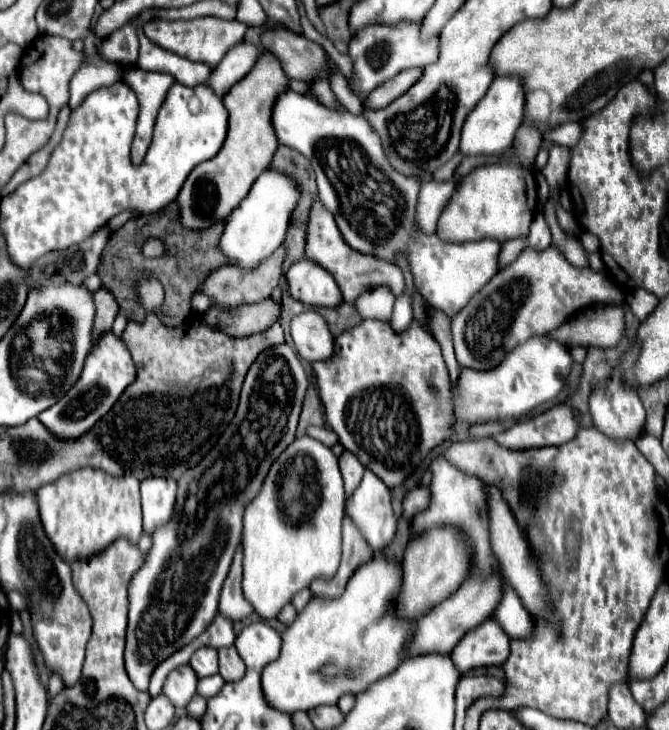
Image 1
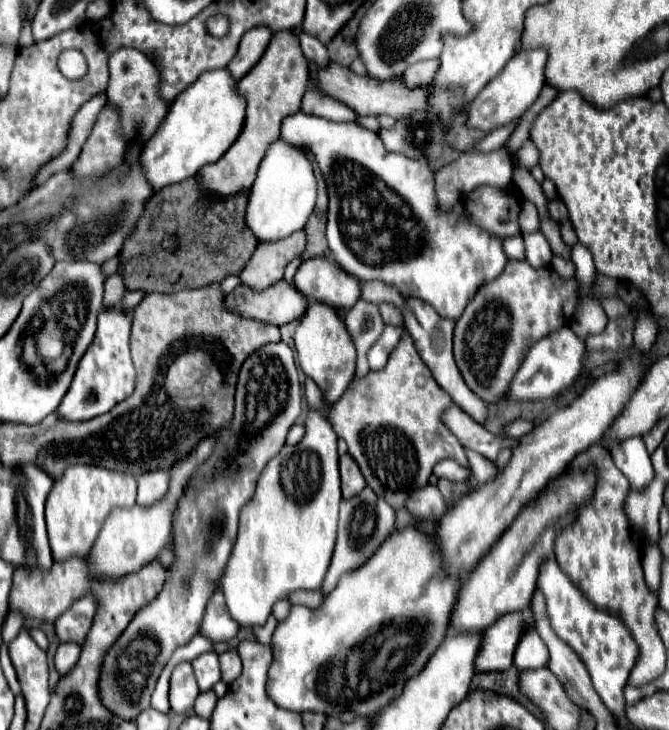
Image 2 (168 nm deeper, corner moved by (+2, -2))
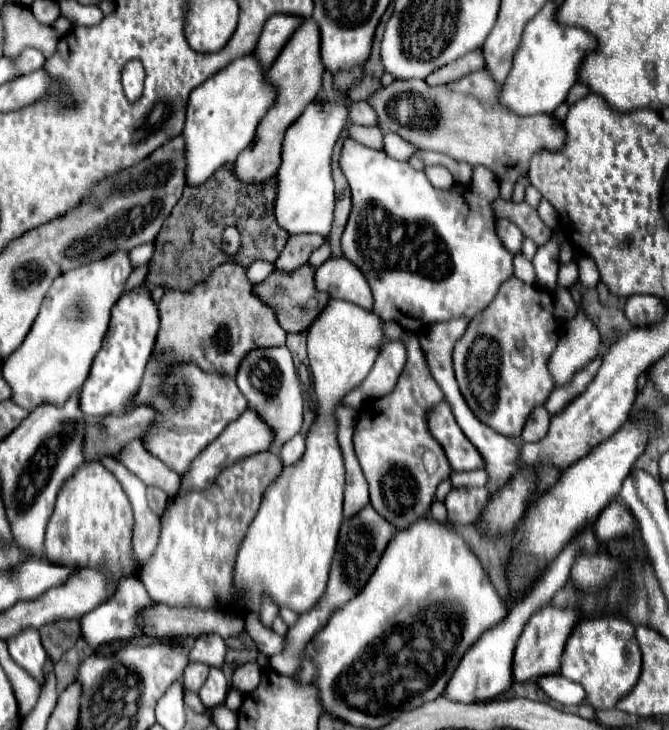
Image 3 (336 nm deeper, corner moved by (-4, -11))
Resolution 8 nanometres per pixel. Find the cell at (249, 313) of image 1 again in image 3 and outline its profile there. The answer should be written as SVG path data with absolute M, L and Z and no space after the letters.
M308 264L290 274L272 272L262 284L254 286L254 294L258 294L258 298L274 310L276 320L284 332L306 332L310 324L318 318L318 314L324 310L324 306L328 304L328 294L316 290L314 270Z

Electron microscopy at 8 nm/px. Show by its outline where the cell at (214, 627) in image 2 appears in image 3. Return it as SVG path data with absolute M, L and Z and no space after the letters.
M202 634L194 640L190 650L190 662L202 662L208 666L222 666L226 656L226 642L218 634Z

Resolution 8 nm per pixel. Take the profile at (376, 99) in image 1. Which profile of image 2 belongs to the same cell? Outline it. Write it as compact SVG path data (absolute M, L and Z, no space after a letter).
M428 59L428 61L420 61L412 67L406 69L404 73L404 79L408 79L408 83L412 83L412 87L418 87L418 85L430 85L432 79L434 79L434 73L440 65L440 59Z

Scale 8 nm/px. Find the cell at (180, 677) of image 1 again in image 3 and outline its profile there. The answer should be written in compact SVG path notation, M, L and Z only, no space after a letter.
M190 662L182 674L182 682L184 688L190 692L198 692L204 684L204 680L208 678L208 666L206 664L198 664L198 662Z

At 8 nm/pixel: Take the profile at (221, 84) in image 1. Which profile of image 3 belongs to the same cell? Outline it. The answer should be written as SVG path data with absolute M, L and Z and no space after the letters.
M272 16L264 28L262 28L262 36L256 44L254 56L258 58L262 70L266 70L268 66L272 66L272 62L276 60L276 56L280 54L282 46L286 44L286 40L292 36L292 32L300 26L300 18L298 16Z

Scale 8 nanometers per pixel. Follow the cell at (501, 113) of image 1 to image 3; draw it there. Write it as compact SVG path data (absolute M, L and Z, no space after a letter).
M546 4L546 8L542 8L542 12L526 26L522 44L514 54L512 70L500 88L500 104L520 116L554 112L556 106L566 100L568 90L574 86L582 58L594 48L594 38L588 36L588 32L576 26L556 24L554 14L556 6Z

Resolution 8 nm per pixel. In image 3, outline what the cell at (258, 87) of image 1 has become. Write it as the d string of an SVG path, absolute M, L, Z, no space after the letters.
M314 20L302 22L296 32L290 36L286 46L282 48L280 56L274 60L274 64L268 68L264 80L270 84L276 92L274 106L266 112L266 116L260 120L256 128L254 142L246 148L246 152L240 154L240 158L234 162L234 172L238 172L238 180L246 182L262 182L276 174L280 164L280 148L284 132L298 116L304 112L304 108L316 98L316 94L322 88L322 72L324 64L320 60L320 32Z

